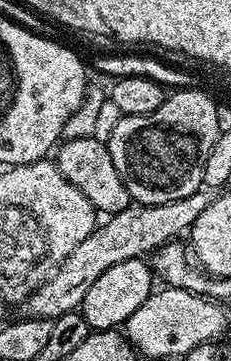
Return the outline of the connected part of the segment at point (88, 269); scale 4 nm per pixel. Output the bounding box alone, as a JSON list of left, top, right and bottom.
[20,188,215,320]

